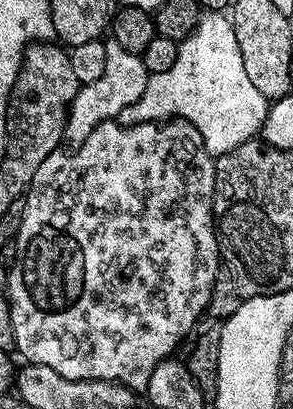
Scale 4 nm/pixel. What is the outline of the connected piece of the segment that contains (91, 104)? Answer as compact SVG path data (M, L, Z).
M108 38L105 42L105 73L101 73L97 81L82 84L67 108L66 142L81 144L85 137L89 137L89 133L93 133L93 129L97 129L97 125L118 120L119 114L132 107L141 93L145 93L148 78L142 58L129 53L129 49L121 49L115 39Z

